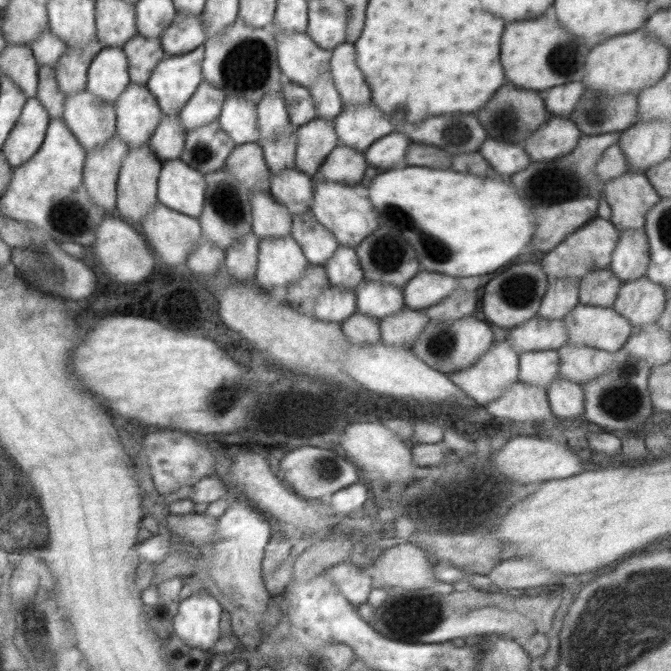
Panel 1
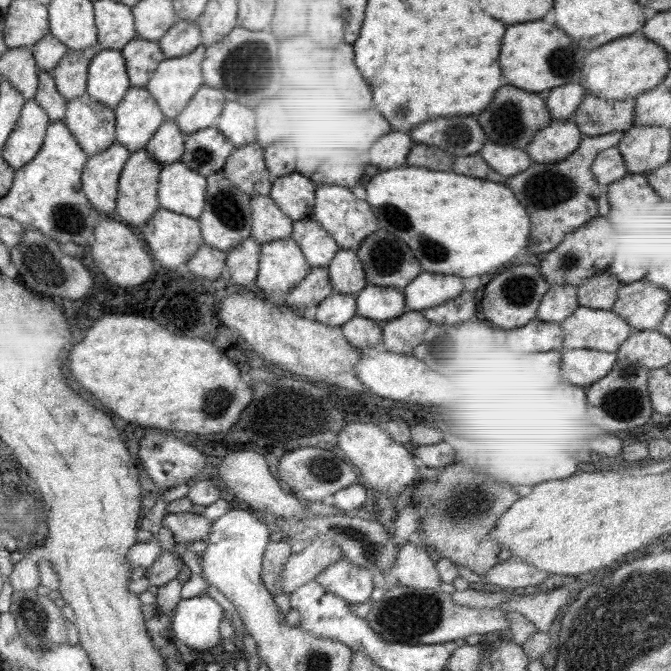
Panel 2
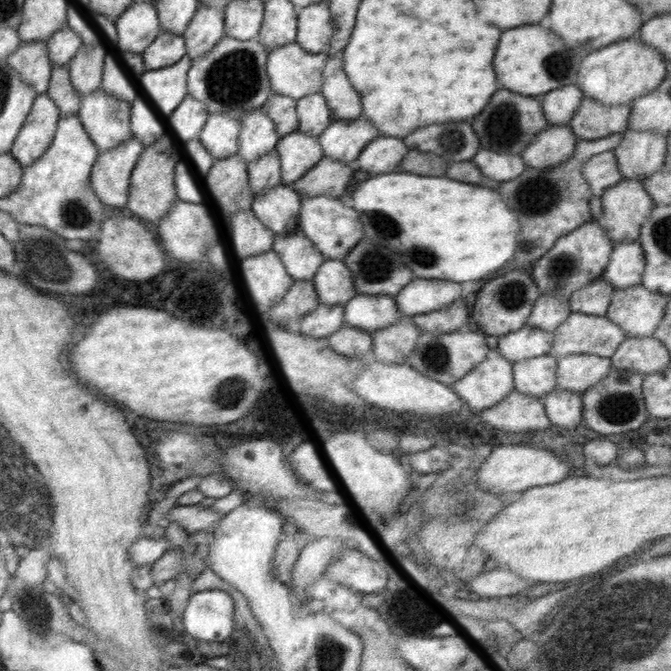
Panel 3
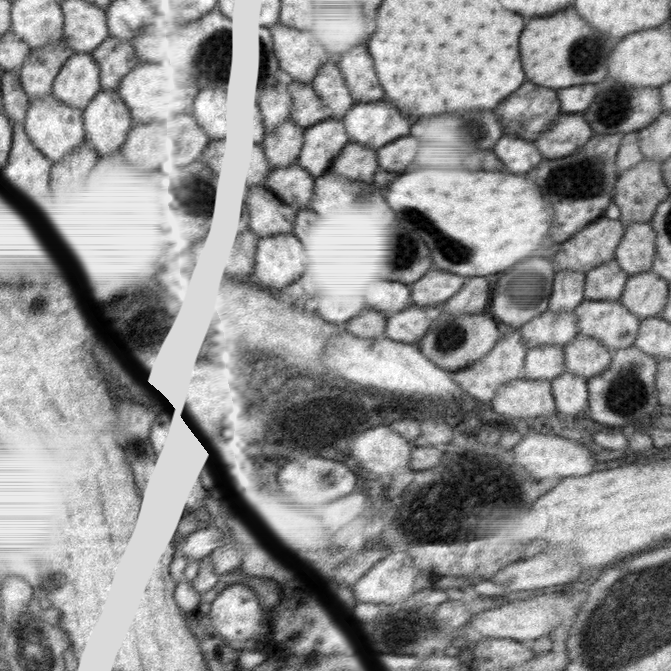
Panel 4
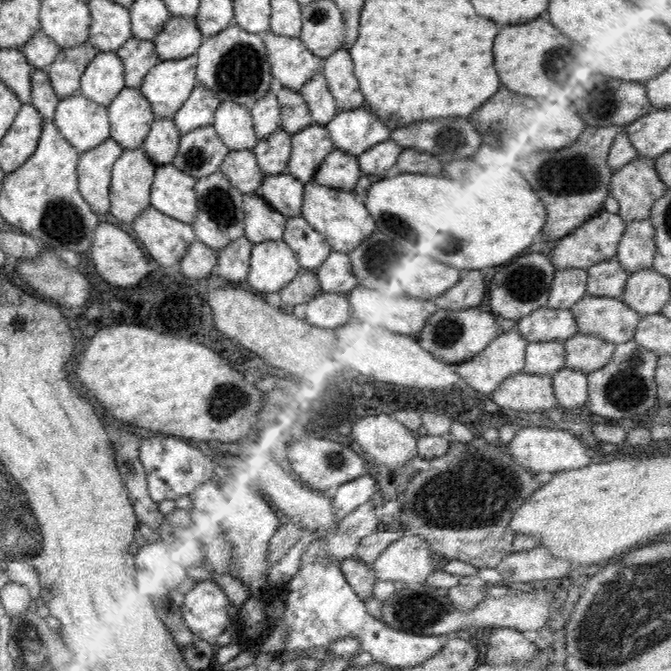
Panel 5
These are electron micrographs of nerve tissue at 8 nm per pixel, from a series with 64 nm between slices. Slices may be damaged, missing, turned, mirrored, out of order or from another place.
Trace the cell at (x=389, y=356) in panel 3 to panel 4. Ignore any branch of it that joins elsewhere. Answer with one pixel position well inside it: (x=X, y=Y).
(x=408, y=325)

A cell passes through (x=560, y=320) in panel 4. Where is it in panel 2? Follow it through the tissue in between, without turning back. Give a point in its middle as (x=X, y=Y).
(x=538, y=336)

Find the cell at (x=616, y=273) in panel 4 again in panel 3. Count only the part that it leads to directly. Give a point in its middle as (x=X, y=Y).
(x=594, y=300)

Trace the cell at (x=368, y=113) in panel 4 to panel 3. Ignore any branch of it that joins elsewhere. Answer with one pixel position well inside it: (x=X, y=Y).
(x=342, y=142)

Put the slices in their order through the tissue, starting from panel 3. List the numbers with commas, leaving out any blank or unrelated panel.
3, 2, 1, 5, 4

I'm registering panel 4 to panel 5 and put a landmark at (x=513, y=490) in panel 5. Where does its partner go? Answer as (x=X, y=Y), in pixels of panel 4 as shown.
(x=511, y=500)

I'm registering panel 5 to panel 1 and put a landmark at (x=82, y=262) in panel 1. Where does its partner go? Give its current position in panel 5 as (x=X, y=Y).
(x=75, y=269)

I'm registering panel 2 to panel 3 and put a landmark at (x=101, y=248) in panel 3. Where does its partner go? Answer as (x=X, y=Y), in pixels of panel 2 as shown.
(x=93, y=253)

